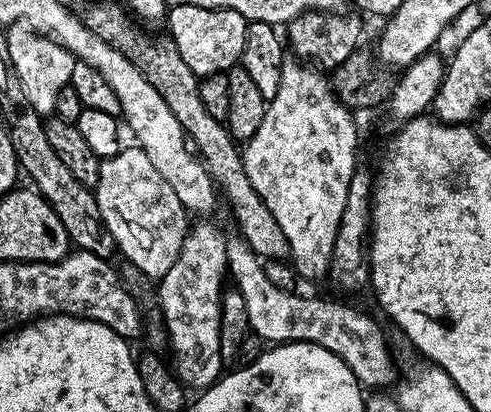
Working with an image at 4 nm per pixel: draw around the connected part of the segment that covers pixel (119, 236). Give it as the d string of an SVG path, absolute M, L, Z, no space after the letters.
M138 145L120 148L112 158L99 163L99 179L94 186L97 208L101 208L101 220L109 228L118 253L132 262L141 273L158 280L173 268L181 252L181 244L189 229L188 211L177 200L173 188L161 180L161 172Z

